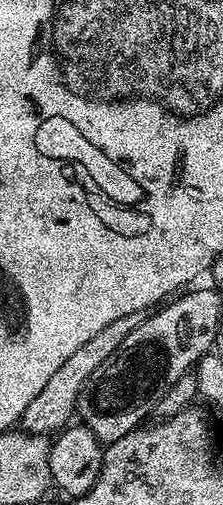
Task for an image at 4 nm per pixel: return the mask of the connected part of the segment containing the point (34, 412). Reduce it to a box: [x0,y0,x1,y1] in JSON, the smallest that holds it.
[21,313,143,436]

